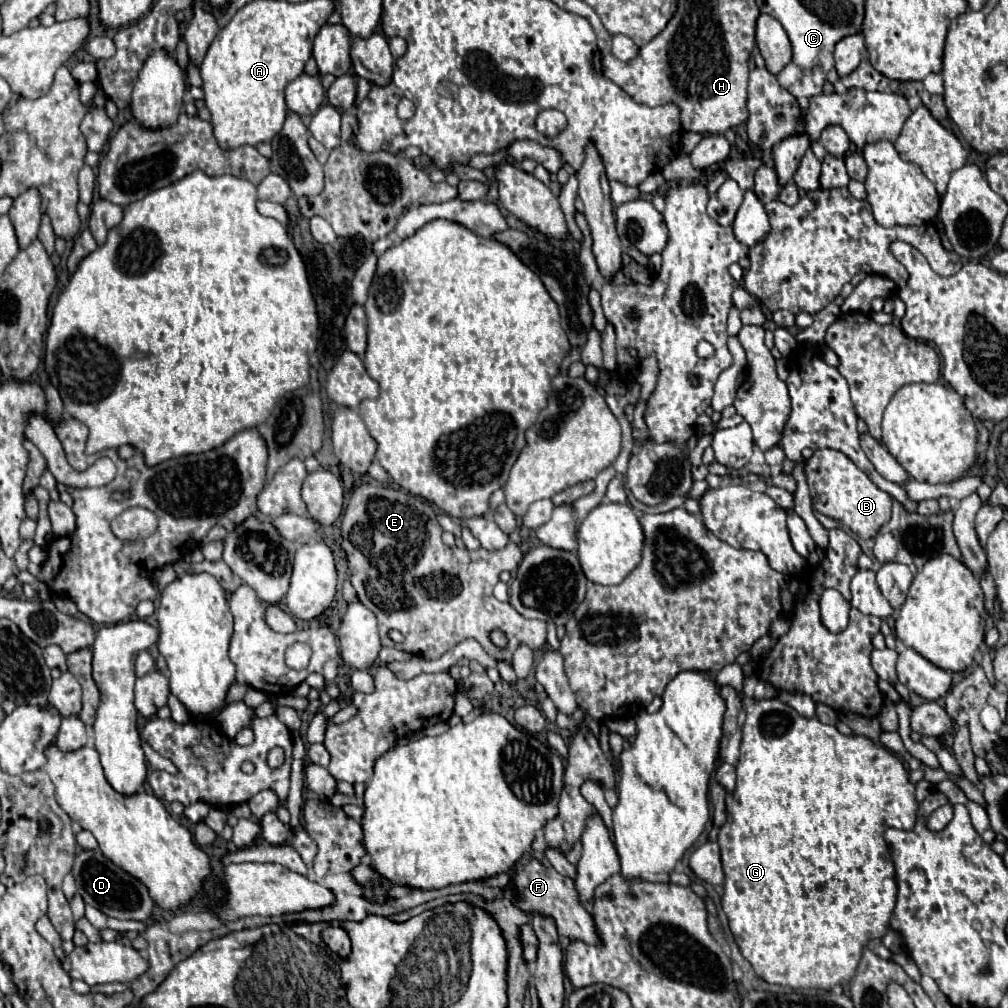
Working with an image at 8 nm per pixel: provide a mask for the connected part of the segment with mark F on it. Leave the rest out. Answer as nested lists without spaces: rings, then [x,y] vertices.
[[[534,858],[524,860],[524,870],[516,874],[514,878],[516,884],[516,906],[520,906],[524,912],[540,912],[546,916],[552,916],[556,920],[558,934],[570,938],[570,940],[582,940],[584,944],[598,946],[600,944],[600,934],[596,932],[596,924],[592,920],[592,912],[586,910],[580,904],[580,896],[576,892],[576,884],[572,878],[566,878],[558,874],[552,866],[544,866]]]

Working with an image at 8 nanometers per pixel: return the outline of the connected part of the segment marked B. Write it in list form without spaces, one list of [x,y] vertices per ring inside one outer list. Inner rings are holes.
[[[832,448],[814,450],[814,454],[804,462],[806,482],[812,496],[812,506],[824,516],[830,516],[858,534],[862,540],[874,538],[882,524],[890,520],[892,498],[880,490],[848,456]]]

